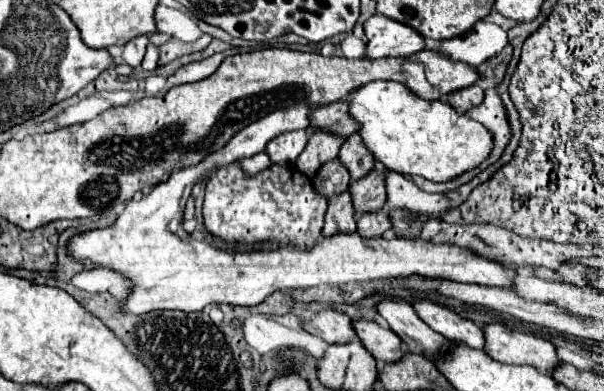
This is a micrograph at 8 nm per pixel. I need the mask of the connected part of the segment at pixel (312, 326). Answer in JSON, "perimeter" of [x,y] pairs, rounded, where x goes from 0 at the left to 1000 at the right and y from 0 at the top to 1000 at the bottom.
{"perimeter":[[[531,795],[522,816],[505,821],[505,841],[525,862],[531,862],[541,877],[578,877],[581,867],[594,867],[588,857],[588,841],[581,836],[581,811],[571,801],[558,801],[558,795]]]}

